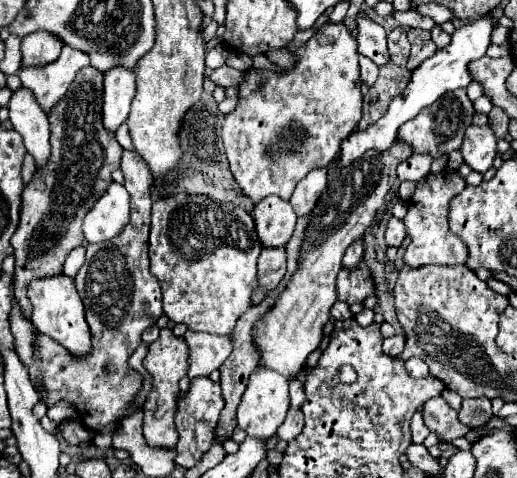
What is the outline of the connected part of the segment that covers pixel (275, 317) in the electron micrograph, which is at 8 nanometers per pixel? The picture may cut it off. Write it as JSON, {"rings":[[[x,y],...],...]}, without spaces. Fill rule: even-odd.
{"rings":[[[396,140],[396,144],[392,144],[392,148],[386,152],[366,152],[360,156],[360,160],[330,172],[328,188],[312,210],[312,220],[302,244],[300,268],[284,294],[280,294],[280,300],[276,300],[272,312],[264,316],[254,328],[254,342],[262,350],[262,366],[272,368],[286,378],[298,374],[304,368],[308,354],[318,348],[324,336],[324,324],[330,322],[330,308],[338,300],[336,276],[342,270],[344,252],[348,246],[364,238],[364,232],[370,228],[378,208],[384,204],[384,196],[396,180],[398,164],[410,156],[412,148],[406,142]]]}

